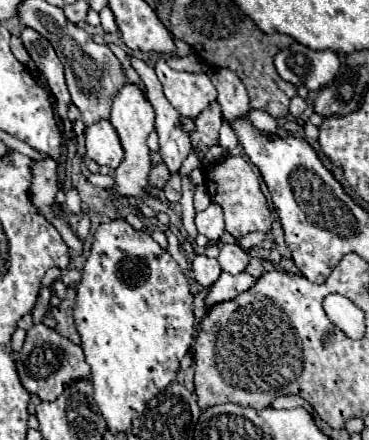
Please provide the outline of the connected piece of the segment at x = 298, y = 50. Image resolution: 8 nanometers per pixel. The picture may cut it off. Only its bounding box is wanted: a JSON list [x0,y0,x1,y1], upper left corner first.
[275,43,341,91]

